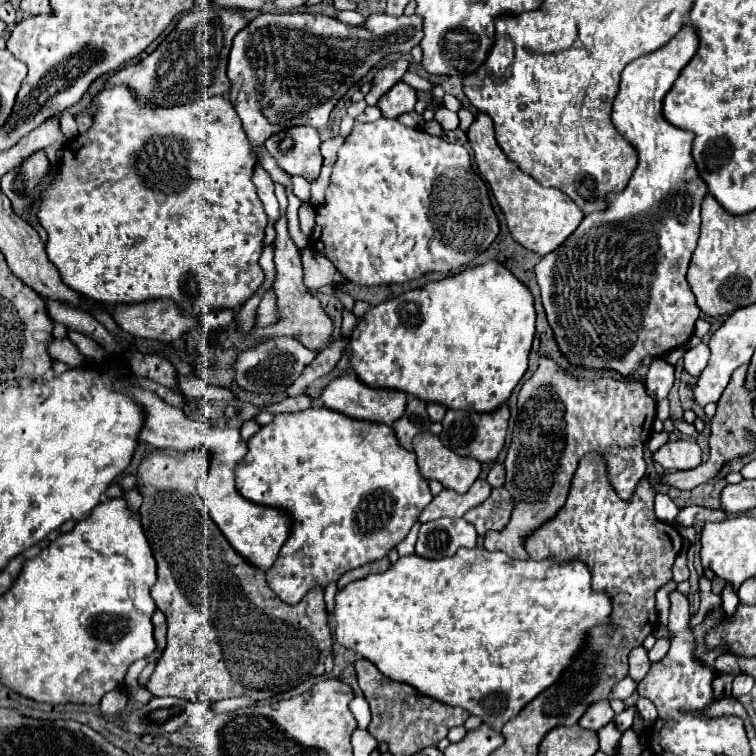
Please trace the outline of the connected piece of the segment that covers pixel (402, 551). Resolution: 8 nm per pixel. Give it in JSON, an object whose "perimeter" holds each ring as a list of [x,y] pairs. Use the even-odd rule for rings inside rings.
{"perimeter":[[[416,522],[414,524],[414,528],[410,530],[410,534],[396,546],[396,550],[398,550],[398,554],[400,556],[406,556],[406,554],[412,554],[414,552],[414,546],[416,546],[416,538],[418,538],[418,530],[420,530],[420,522]]]}

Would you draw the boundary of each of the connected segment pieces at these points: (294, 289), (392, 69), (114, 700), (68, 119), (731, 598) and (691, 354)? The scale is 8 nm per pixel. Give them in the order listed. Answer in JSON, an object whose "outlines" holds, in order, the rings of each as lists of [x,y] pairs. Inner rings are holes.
{"outlines":[[[[276,188],[276,198],[280,202],[280,218],[274,222],[276,228],[276,240],[274,240],[274,264],[276,264],[276,282],[274,282],[274,292],[278,296],[278,306],[280,306],[280,316],[282,320],[274,326],[262,328],[260,336],[294,336],[300,340],[306,348],[310,350],[320,350],[326,346],[328,338],[332,336],[332,322],[330,318],[322,312],[318,298],[308,294],[302,282],[302,264],[300,264],[300,252],[296,244],[292,242],[288,234],[288,218],[286,218],[286,208],[288,200],[282,188]]],[[[396,60],[396,62],[392,62],[390,66],[382,68],[382,70],[374,76],[372,90],[370,90],[370,94],[366,96],[366,102],[368,102],[370,106],[376,104],[396,82],[402,80],[402,76],[404,76],[406,70],[408,70],[408,62],[406,62],[406,60]]],[[[120,688],[120,690],[112,690],[108,694],[102,696],[100,700],[100,710],[106,714],[106,716],[118,716],[124,706],[126,706],[126,700],[128,700],[128,694]]],[[[65,110],[61,114],[59,122],[60,128],[66,138],[66,142],[70,142],[72,138],[75,138],[79,134],[75,118],[70,112]]],[[[726,586],[724,588],[724,592],[722,592],[722,608],[724,608],[724,612],[726,614],[732,614],[732,612],[736,612],[736,608],[738,608],[738,596],[736,596],[736,592],[732,590],[732,586]]],[[[700,342],[696,348],[686,350],[686,354],[684,354],[684,370],[688,374],[692,374],[692,376],[698,376],[706,368],[708,360],[710,360],[710,350],[708,350],[708,346],[704,342]]]]}

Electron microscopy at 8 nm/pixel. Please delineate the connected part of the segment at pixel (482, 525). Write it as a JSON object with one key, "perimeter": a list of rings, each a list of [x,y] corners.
{"perimeter":[[[496,488],[496,490],[492,490],[492,494],[488,496],[486,502],[468,510],[464,514],[464,520],[474,524],[478,534],[484,536],[488,530],[502,530],[506,526],[506,522],[510,520],[512,508],[514,508],[512,496],[504,488]]]}

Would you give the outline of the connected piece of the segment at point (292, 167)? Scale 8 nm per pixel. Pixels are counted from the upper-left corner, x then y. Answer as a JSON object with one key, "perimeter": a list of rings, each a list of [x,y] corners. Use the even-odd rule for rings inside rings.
{"perimeter":[[[296,126],[278,132],[264,142],[268,152],[276,162],[292,176],[304,176],[306,180],[316,180],[322,166],[320,136],[312,126]]]}

